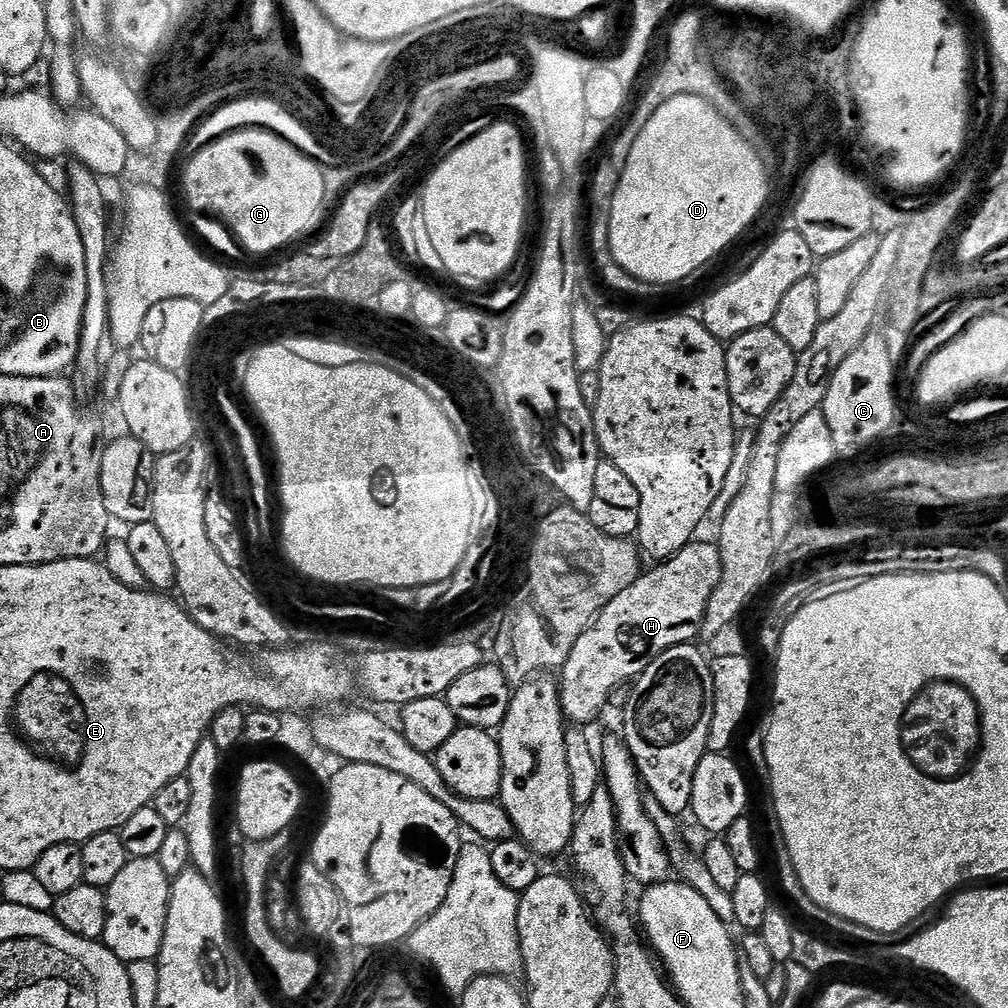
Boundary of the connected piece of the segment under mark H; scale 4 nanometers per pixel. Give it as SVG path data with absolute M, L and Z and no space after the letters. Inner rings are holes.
M715 543L687 544L678 555L657 563L652 566L656 568L649 572L647 569L633 584L626 586L626 590L622 590L614 602L602 609L599 618L577 640L571 641L564 667L558 672L558 683L565 717L573 725L587 726L607 706L615 688L635 681L646 666L650 666L650 662L666 650L679 644L691 644L697 639L695 636L701 635L706 606L722 578L723 565L719 547Z

